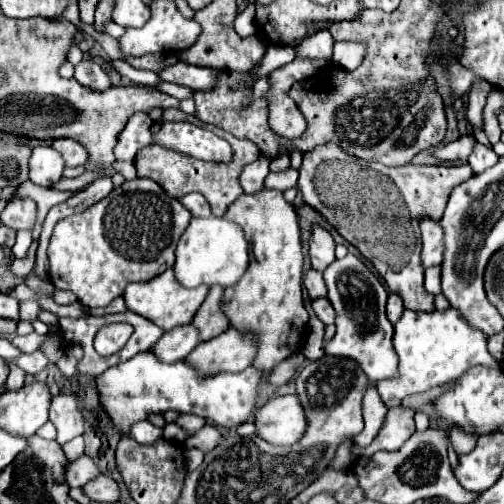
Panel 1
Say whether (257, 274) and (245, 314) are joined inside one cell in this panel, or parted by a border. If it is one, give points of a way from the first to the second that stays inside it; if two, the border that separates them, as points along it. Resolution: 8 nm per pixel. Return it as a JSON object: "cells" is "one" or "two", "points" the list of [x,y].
{"cells":"one","points":[[247,293]]}

